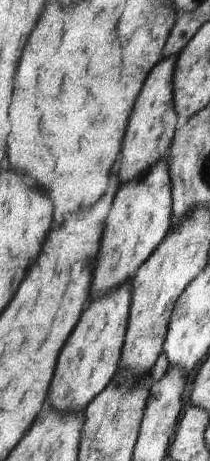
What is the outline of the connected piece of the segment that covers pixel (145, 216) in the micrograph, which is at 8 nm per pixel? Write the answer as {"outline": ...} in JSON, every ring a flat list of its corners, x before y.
{"outline":[[165,158,149,166,143,174,119,186,114,193,100,235,91,272,89,300,109,293,117,285,131,281,139,266,153,253,170,228,172,199]]}

